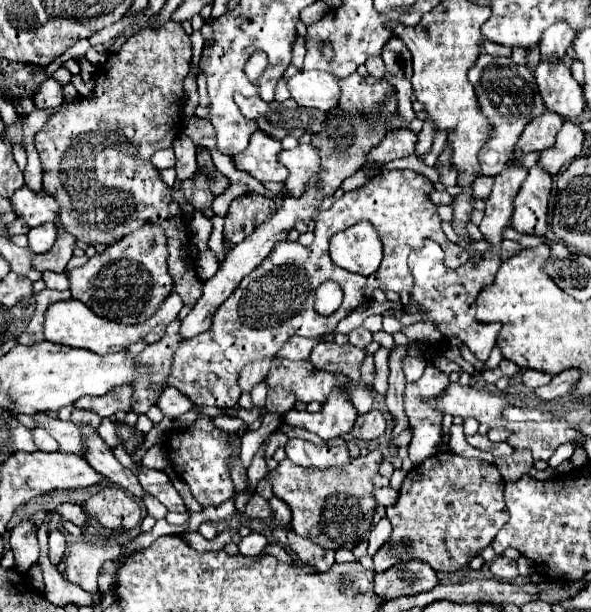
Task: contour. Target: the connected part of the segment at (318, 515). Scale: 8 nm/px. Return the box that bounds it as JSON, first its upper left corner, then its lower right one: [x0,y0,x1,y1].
[267,449,383,549]

